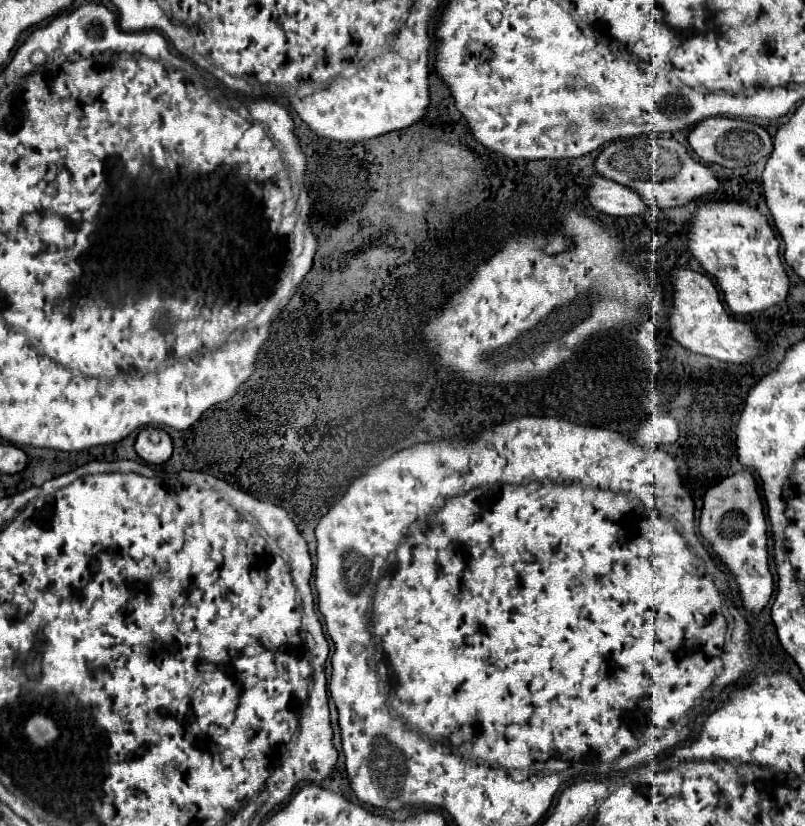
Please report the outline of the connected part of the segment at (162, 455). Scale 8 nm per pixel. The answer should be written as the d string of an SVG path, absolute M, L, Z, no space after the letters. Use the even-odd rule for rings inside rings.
M144 428L136 438L134 450L150 464L164 464L172 456L172 440L160 428Z

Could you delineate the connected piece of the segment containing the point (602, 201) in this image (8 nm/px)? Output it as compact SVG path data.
M590 176L586 198L594 210L608 216L636 216L650 208L630 188L604 180L602 176Z

